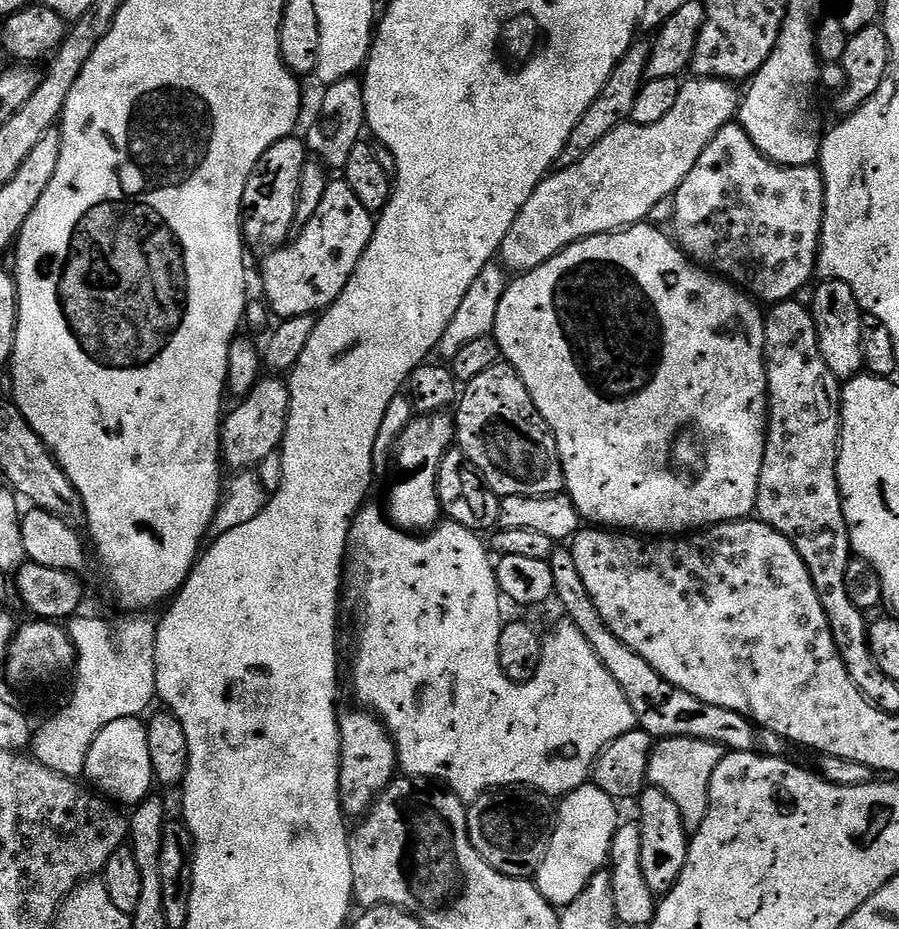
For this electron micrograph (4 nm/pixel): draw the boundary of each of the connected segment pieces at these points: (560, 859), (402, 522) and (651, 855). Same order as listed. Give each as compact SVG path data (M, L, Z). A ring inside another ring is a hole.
M592 782L569 792L559 801L558 811L554 816L552 837L548 843L542 866L536 871L534 877L536 889L542 894L542 898L546 898L554 906L574 902L574 898L578 898L578 894L582 894L582 890L586 890L586 882L590 882L590 878L594 878L594 874L609 863L612 855L612 839L622 823L622 817L616 808L619 808L617 801L612 800L610 794L606 794Z
M420 414L406 426L396 440L396 481L388 488L387 519L409 534L424 534L442 520L438 480L440 467L456 438L453 417L448 414Z
M648 786L640 793L640 817L638 823L642 830L642 874L646 877L646 886L663 898L678 882L682 874L682 866L686 866L690 833L684 829L682 814L678 814L678 806L674 806L671 798L666 798L662 790Z

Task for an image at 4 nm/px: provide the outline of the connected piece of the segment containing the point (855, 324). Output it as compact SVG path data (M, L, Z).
M828 278L817 283L816 288L816 299L810 311L818 330L822 358L826 358L826 366L830 366L832 373L841 382L853 380L865 371L863 346L865 313L861 309L854 290L850 290L846 282Z

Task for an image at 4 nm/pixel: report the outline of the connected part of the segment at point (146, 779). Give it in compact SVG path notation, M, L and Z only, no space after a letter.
M127 716L104 727L94 740L94 745L90 748L90 753L84 760L85 781L105 799L113 803L134 808L141 801L151 795L151 788L154 788L153 766L150 761L150 746L147 745L147 725L143 719L135 716Z

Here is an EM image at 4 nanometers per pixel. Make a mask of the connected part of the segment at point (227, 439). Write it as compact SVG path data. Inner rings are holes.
M261 378L249 390L248 395L239 401L236 409L223 417L220 426L220 454L225 465L232 470L252 470L263 460L279 453L288 425L290 410L290 390L280 378Z

